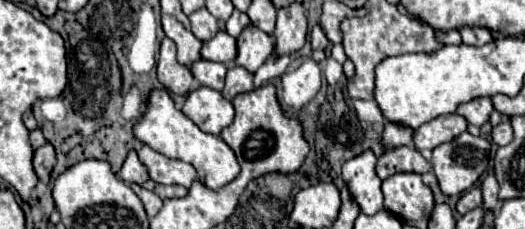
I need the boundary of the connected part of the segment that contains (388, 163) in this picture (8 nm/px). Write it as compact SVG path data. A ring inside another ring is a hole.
M396 147L396 149L384 151L384 155L376 163L378 177L386 179L400 171L412 171L422 175L430 171L430 163L422 157L418 149L412 149L412 147Z

